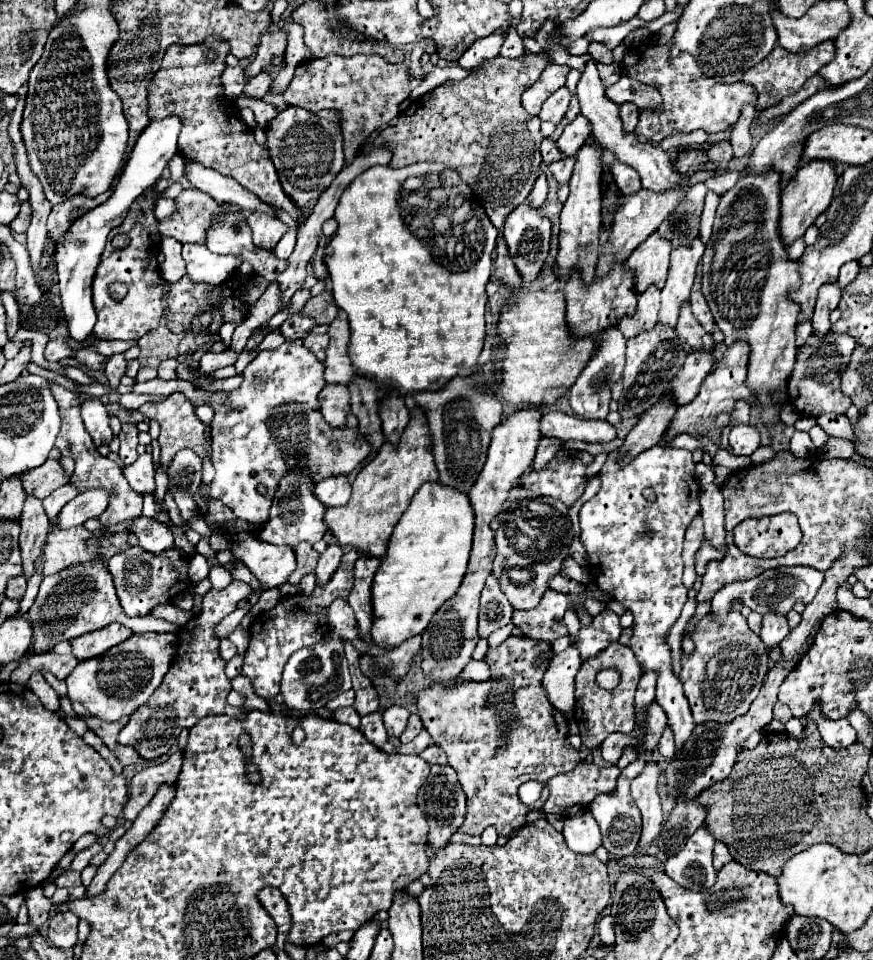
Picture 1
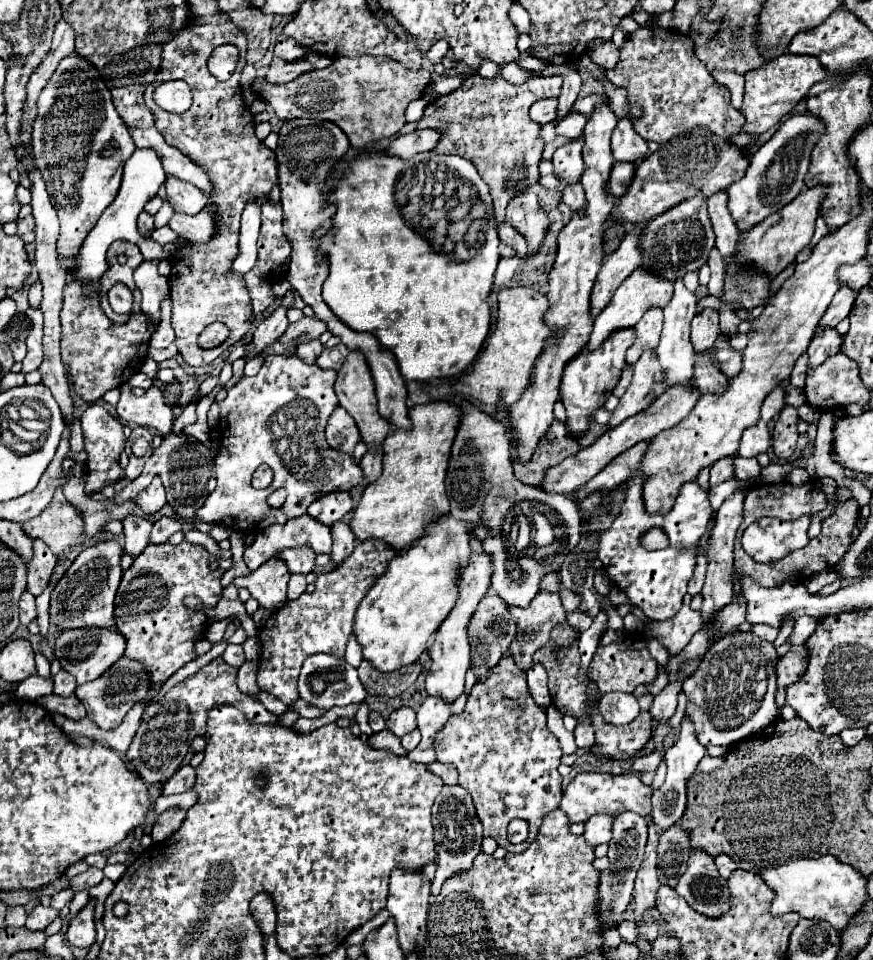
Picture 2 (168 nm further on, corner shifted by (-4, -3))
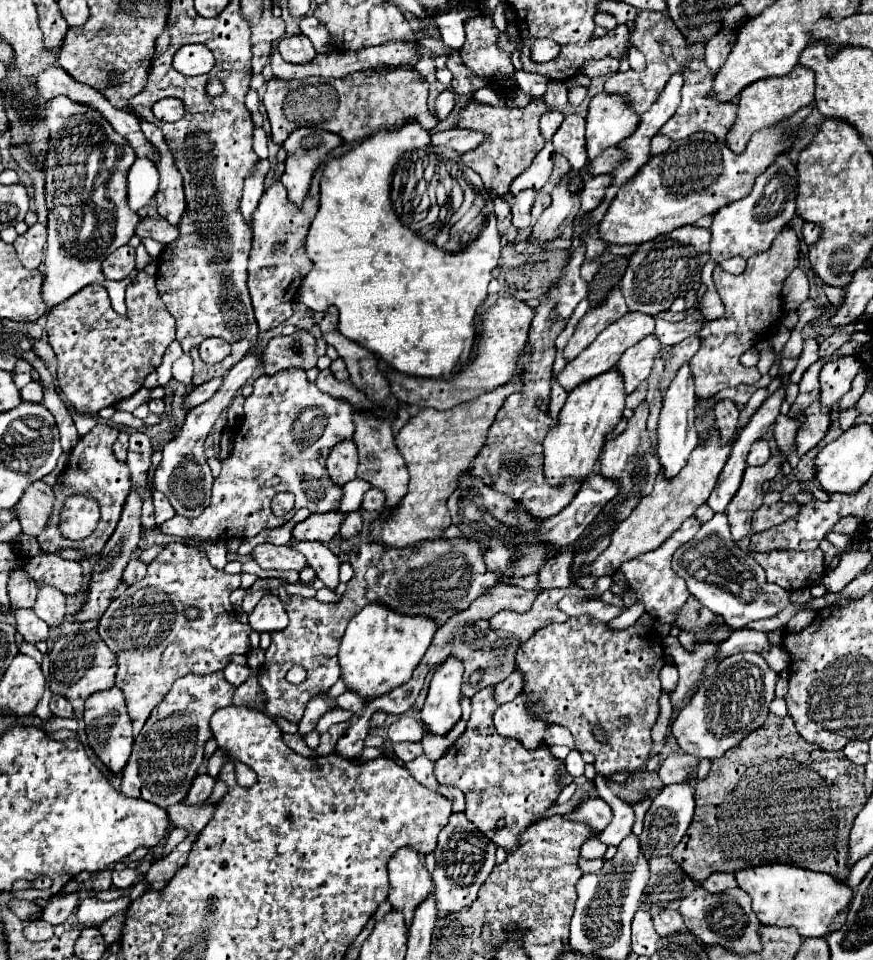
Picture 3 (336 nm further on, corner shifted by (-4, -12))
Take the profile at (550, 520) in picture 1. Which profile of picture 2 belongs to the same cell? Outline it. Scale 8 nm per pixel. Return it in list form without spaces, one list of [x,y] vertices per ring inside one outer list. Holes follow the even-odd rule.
[[[453,398],[453,402],[461,404],[463,418],[445,480],[451,516],[489,530],[483,548],[493,556],[491,590],[507,604],[525,608],[539,592],[541,578],[547,572],[557,572],[571,546],[577,546],[581,528],[579,508],[569,496],[549,494],[537,486],[519,482],[513,476],[509,458],[511,442],[505,436],[507,428],[467,400]]]

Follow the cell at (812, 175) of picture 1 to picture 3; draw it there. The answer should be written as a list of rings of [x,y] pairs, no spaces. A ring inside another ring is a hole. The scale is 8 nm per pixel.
[[[785,227],[773,245],[765,253],[757,253],[747,259],[747,267],[741,275],[731,275],[719,265],[713,271],[715,287],[725,305],[723,319],[705,321],[697,333],[703,339],[701,349],[689,361],[691,373],[695,377],[697,397],[713,397],[725,387],[735,387],[741,383],[755,385],[761,379],[757,367],[743,367],[739,355],[753,347],[757,335],[763,335],[781,317],[781,287],[785,277],[799,265],[799,237],[791,227]]]

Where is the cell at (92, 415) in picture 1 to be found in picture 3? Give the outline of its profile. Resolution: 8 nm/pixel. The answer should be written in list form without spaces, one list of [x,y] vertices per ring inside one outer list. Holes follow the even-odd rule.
[[[97,423],[73,447],[65,471],[59,475],[57,483],[53,485],[53,491],[57,493],[57,505],[53,507],[55,511],[51,514],[45,533],[41,533],[41,537],[37,537],[41,549],[45,549],[45,551],[57,551],[57,549],[65,549],[65,547],[75,547],[75,549],[83,549],[85,557],[101,553],[101,549],[107,543],[109,535],[115,531],[115,525],[117,525],[117,521],[121,517],[125,499],[127,499],[127,495],[131,491],[129,467],[125,463],[119,463],[115,459],[115,455],[113,455],[113,443],[117,441],[117,437],[119,437],[119,429],[117,427],[111,427],[107,423]],[[71,495],[91,497],[91,499],[95,499],[99,503],[99,509],[101,509],[101,519],[97,523],[97,529],[93,531],[93,535],[89,535],[87,539],[81,539],[81,541],[71,541],[71,539],[63,537],[59,530],[60,512],[63,509],[63,501],[67,497],[71,497]]]

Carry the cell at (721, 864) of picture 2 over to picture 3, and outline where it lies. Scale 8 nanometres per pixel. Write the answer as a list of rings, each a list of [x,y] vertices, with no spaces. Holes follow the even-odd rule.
[[[711,873],[703,883],[701,883],[709,893],[719,893],[731,887],[737,887],[735,875],[733,873]]]

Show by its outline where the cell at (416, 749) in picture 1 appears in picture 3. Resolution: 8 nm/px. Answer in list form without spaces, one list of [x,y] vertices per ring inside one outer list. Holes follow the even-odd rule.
[[[421,755],[409,763],[405,763],[405,767],[409,769],[409,773],[421,781],[423,785],[427,785],[427,789],[435,791],[437,789],[437,779],[435,779],[435,773],[433,773],[433,761],[427,757],[427,755]]]

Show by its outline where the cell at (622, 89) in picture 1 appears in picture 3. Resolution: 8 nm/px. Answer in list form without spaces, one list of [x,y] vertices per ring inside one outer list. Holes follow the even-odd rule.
[[[550,80],[547,84],[547,91],[543,95],[545,103],[551,107],[551,109],[563,109],[563,105],[568,103],[568,89],[566,85],[561,81]]]

